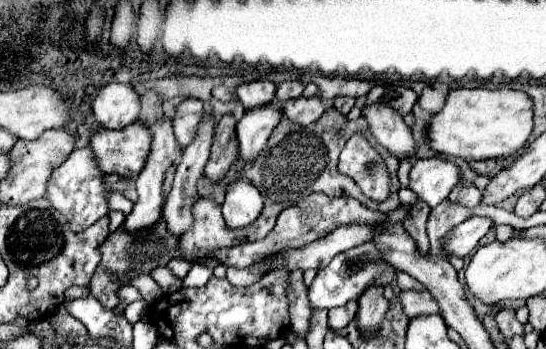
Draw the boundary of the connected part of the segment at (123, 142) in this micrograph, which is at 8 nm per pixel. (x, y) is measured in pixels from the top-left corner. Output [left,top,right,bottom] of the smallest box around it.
[90,122,152,176]

